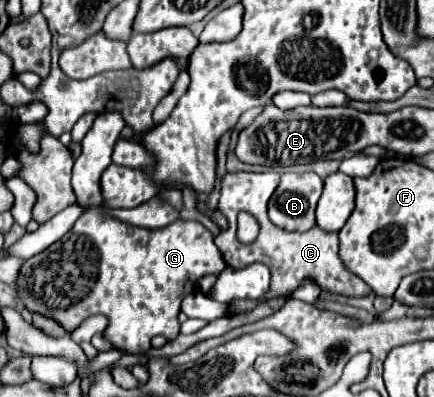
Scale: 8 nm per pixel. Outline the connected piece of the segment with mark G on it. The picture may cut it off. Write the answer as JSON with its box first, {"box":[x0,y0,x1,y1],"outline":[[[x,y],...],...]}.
{"box":[17,111,227,353],"outline":[[[119,111],[99,113],[93,127],[81,141],[83,153],[75,161],[73,167],[73,191],[77,195],[77,203],[89,203],[87,209],[81,213],[77,223],[71,227],[67,235],[63,235],[57,243],[47,247],[43,253],[25,261],[21,267],[21,275],[17,279],[17,289],[21,295],[21,305],[29,311],[37,311],[45,317],[53,317],[65,329],[75,329],[81,325],[83,319],[89,315],[103,313],[109,317],[109,327],[105,335],[111,337],[125,337],[125,347],[121,351],[127,353],[145,353],[151,349],[151,339],[155,335],[175,335],[179,331],[179,307],[185,295],[195,291],[195,281],[207,273],[221,273],[227,265],[213,243],[213,235],[197,221],[181,221],[161,227],[161,229],[145,229],[123,223],[111,215],[107,215],[99,203],[103,203],[101,195],[101,173],[111,165],[113,147],[125,127],[125,119]]]}

